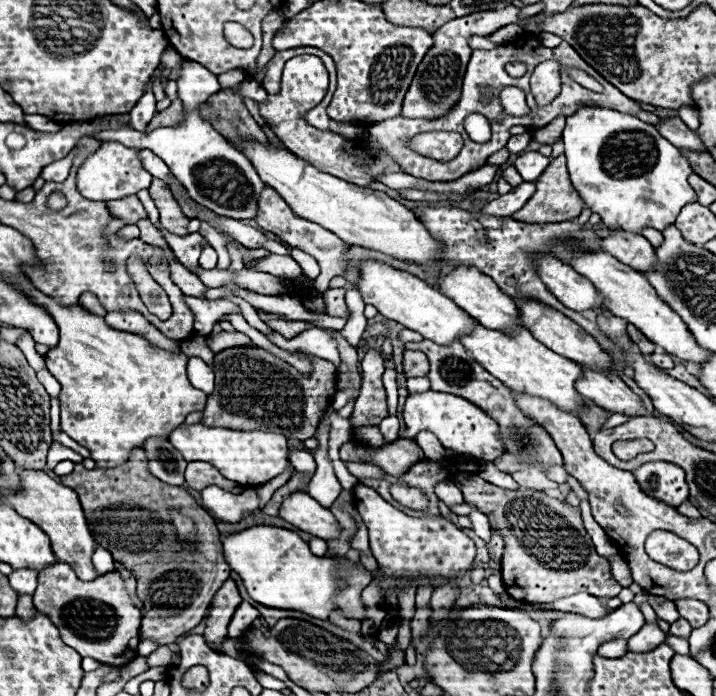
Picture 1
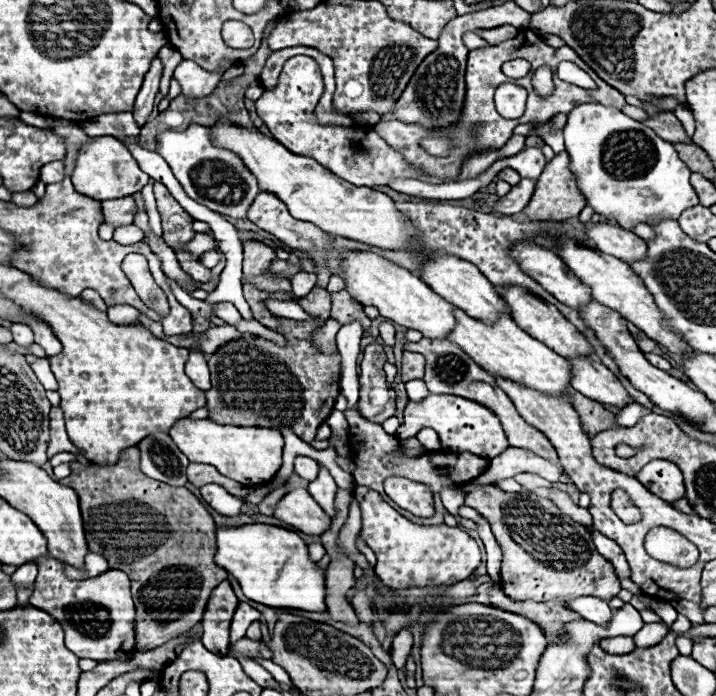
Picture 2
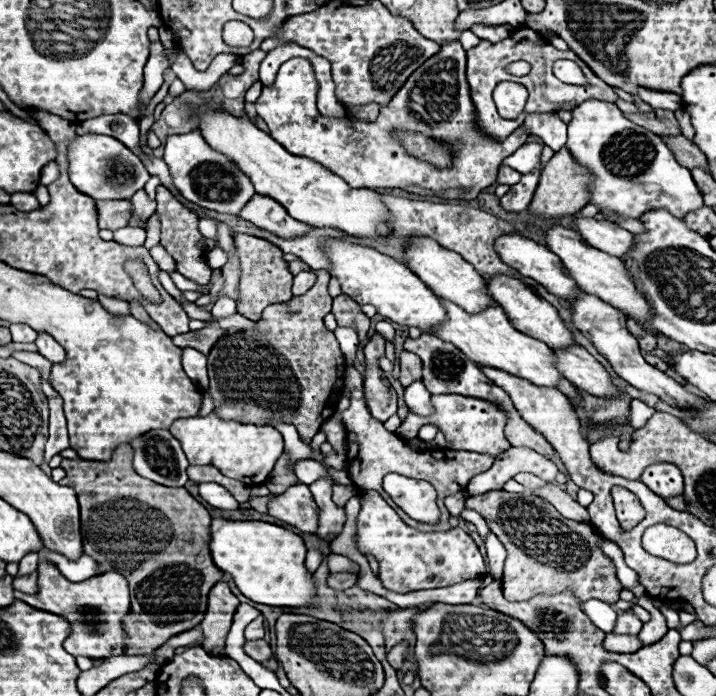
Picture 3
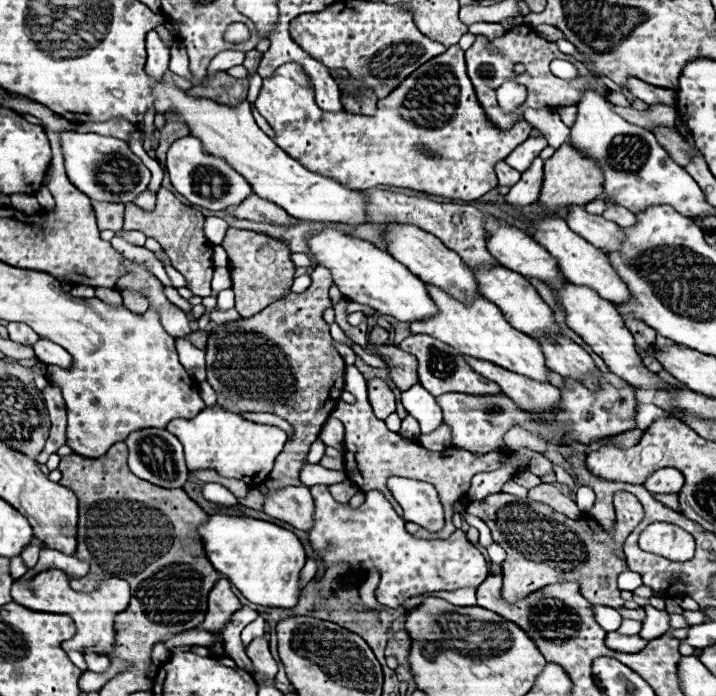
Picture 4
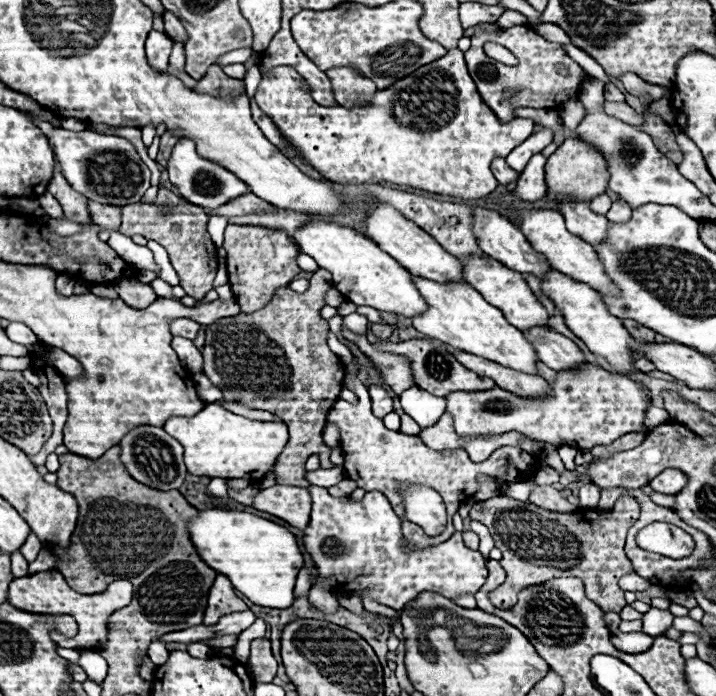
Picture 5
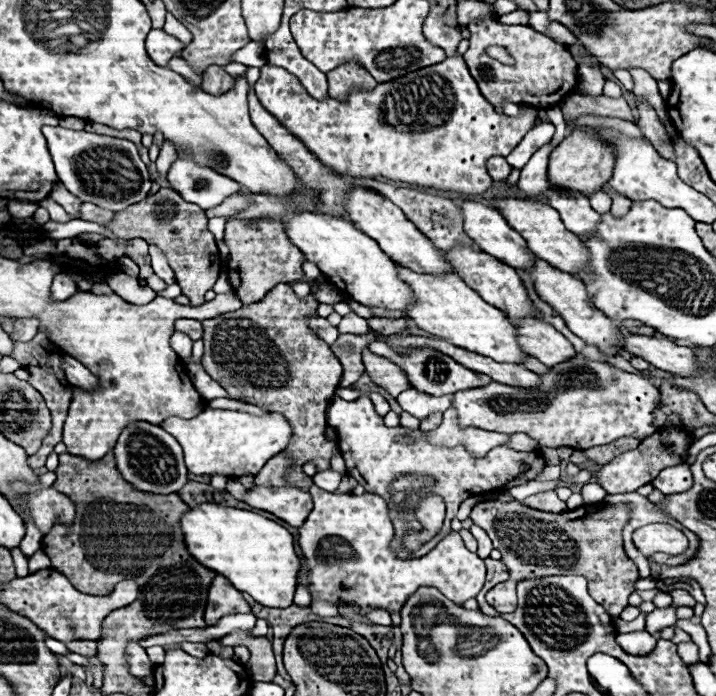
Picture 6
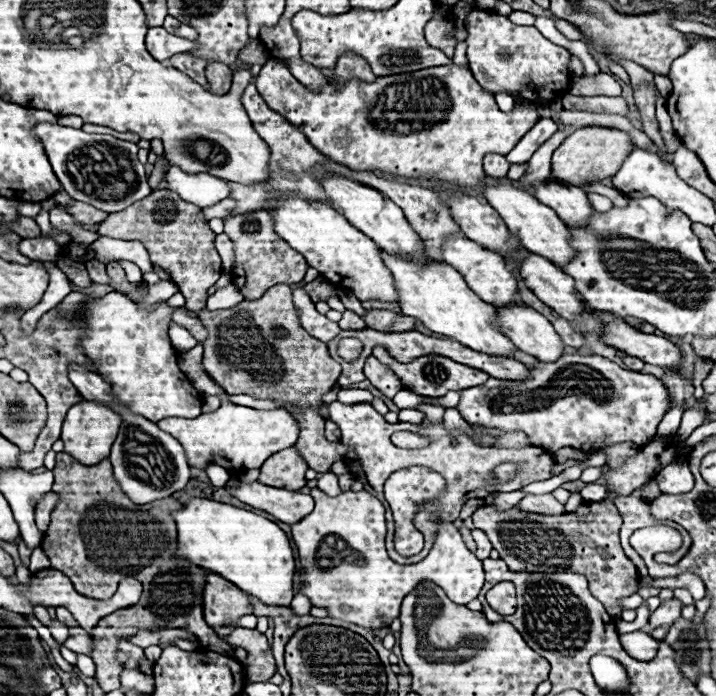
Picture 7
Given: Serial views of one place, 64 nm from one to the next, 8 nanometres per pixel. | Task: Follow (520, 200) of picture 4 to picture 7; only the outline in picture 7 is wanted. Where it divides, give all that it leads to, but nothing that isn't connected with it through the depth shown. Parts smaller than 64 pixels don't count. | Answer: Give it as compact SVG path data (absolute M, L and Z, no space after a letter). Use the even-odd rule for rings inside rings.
M562 128L534 152L534 156L528 162L528 172L522 178L522 184L534 186L536 182L546 182L550 178L550 174L552 174L550 172L552 170L552 160L550 158L552 158L556 148L560 146L560 142L564 142L566 136L568 136L566 128Z

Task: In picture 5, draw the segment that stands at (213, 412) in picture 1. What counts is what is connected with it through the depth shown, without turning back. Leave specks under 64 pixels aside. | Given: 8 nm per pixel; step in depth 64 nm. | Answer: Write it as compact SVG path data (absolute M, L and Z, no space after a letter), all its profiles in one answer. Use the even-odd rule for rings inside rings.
M320 268L318 272L312 274L310 288L304 294L296 294L288 286L284 286L272 296L268 306L262 306L252 314L242 312L242 316L228 316L206 326L206 344L202 348L204 374L222 390L224 394L222 400L242 402L250 408L268 410L276 414L280 420L284 420L290 428L290 458L278 458L276 462L278 484L308 488L310 482L304 478L306 474L304 464L312 454L320 456L321 468L328 469L334 466L330 461L332 448L324 444L322 432L326 426L326 414L334 406L340 394L344 380L344 366L340 358L326 344L328 322L320 318L320 308L326 304L324 294L330 286L332 286L330 274Z

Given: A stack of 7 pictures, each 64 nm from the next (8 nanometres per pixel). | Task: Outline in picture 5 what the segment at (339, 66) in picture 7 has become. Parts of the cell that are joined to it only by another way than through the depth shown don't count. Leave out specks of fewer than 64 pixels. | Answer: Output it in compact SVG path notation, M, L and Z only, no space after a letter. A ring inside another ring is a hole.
M334 68L334 70L328 70L326 74L332 82L336 102L344 108L362 106L376 92L376 84L372 80L364 78L364 74L360 74L360 72L354 72L348 68Z

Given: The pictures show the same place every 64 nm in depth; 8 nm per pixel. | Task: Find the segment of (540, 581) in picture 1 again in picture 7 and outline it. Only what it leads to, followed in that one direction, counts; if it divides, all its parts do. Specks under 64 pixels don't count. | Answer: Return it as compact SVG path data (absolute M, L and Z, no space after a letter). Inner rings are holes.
M608 492L600 502L582 502L580 510L562 516L526 514L518 508L496 512L490 506L482 506L472 514L474 526L484 530L492 546L500 552L500 558L514 572L578 572L590 582L590 592L598 598L610 616L620 616L620 600L636 592L638 572L626 558L618 530L622 516L612 498L618 494ZM508 581L498 582L494 588L490 588L486 592L486 600L498 614L508 616L508 614L512 614L514 606L516 606L514 586L508 584Z

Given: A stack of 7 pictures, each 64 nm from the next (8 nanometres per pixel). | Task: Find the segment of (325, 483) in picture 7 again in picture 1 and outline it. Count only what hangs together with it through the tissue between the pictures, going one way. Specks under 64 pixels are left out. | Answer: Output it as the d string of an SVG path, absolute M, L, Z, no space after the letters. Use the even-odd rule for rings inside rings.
M296 450L296 452L292 452L290 462L292 462L294 470L300 472L300 474L308 474L308 476L312 476L312 474L316 472L316 462L314 462L314 456L312 456L310 452Z

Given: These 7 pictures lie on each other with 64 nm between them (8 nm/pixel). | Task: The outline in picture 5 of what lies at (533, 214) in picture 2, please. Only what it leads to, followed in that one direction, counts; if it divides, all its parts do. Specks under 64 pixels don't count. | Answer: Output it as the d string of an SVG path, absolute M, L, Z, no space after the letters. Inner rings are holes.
M572 136L566 138L558 150L546 162L546 186L548 196L556 198L574 198L574 200L592 200L598 194L606 192L608 186L608 166L606 158L588 142Z

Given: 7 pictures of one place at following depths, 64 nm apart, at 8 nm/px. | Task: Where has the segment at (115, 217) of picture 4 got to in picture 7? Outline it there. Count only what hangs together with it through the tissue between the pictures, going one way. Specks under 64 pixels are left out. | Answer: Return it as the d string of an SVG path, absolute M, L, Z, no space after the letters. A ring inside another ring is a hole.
M72 202L70 206L60 206L60 208L72 214L78 224L100 224L108 216L106 212L96 210L94 206L88 206L84 202Z

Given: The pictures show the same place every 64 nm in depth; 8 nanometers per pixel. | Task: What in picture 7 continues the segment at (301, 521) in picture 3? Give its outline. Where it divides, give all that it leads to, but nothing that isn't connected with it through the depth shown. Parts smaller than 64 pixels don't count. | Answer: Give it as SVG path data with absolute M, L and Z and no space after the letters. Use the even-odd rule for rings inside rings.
M240 482L236 488L226 486L226 490L240 502L264 510L286 524L296 524L314 510L310 494L272 488L260 482Z

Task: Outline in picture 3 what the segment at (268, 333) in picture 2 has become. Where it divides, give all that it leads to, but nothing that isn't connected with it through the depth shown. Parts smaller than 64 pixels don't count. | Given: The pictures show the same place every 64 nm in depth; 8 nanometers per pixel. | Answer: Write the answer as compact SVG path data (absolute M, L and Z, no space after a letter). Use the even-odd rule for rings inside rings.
M232 314L232 316L226 316L226 318L216 318L216 322L220 322L222 328L234 328L236 330L253 328L256 324L256 322L240 316L240 314Z

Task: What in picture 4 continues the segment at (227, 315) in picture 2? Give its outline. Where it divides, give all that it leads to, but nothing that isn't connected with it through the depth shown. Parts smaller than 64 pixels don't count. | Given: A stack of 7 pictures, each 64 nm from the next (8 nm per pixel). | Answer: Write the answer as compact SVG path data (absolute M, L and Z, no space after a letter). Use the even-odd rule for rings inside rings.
M230 288L220 290L218 294L218 310L230 310L234 308L234 292Z

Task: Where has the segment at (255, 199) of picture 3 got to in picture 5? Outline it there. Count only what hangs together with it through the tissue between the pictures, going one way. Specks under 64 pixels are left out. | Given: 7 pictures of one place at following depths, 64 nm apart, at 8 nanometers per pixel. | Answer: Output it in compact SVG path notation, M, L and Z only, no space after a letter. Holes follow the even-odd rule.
M252 192L236 198L227 204L208 212L210 216L224 216L226 218L232 218L232 216L244 216L244 214L250 214L250 212L260 212L260 210L270 210L272 206L264 200L260 200L258 196L254 196Z

